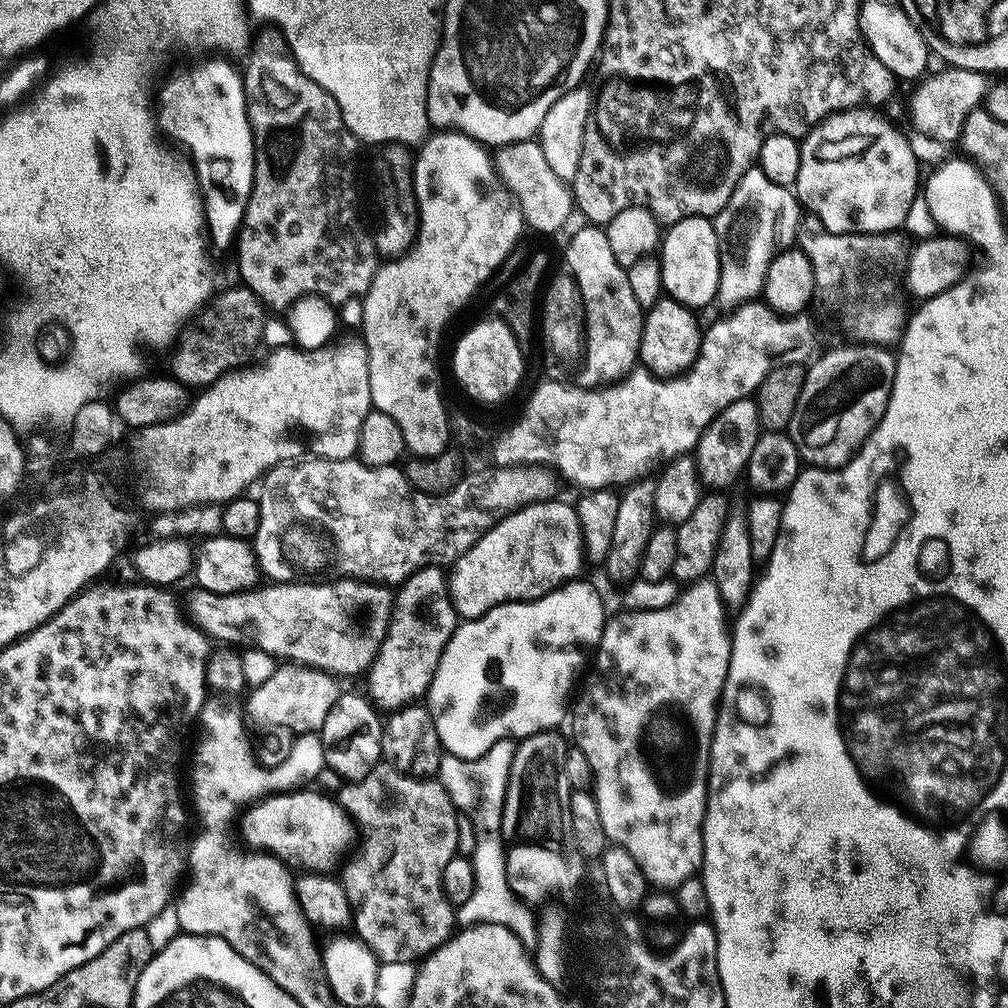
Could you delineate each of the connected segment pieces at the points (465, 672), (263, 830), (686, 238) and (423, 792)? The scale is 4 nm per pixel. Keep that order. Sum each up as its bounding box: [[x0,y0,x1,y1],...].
[[426,578,606,759],[244,790,354,870],[658,216,720,310],[338,762,460,964]]

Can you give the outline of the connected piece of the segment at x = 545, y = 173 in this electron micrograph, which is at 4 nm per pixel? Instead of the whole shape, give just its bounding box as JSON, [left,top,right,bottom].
[494,139,574,232]

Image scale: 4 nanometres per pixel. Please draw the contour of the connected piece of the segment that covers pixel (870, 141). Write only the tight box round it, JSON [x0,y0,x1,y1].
[794,106,922,236]

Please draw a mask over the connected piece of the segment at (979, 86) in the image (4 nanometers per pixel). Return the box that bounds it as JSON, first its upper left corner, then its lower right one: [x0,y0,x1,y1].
[912,66,990,144]

